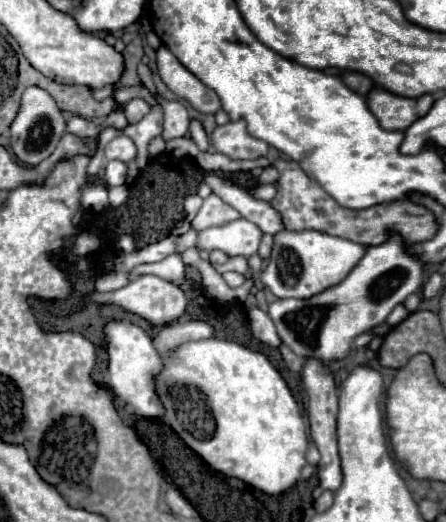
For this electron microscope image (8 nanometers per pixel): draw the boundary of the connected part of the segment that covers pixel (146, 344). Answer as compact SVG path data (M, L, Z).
M110 320L104 324L106 352L108 352L108 376L106 384L112 388L114 396L134 408L142 418L158 418L164 414L162 404L154 392L154 376L162 370L162 358L156 352L152 338L130 320Z

